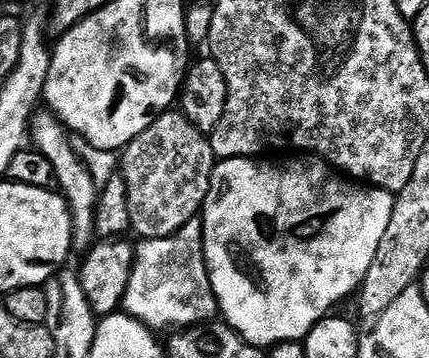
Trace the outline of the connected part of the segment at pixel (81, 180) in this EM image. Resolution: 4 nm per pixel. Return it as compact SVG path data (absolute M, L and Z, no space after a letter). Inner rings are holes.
M41 109L34 114L31 127L31 143L36 151L43 153L55 165L57 174L56 186L63 192L73 214L73 241L78 248L89 249L95 242L95 220L99 188L93 180L85 162L81 160L70 132L59 122L56 115L48 109ZM62 187L62 188L61 188Z

